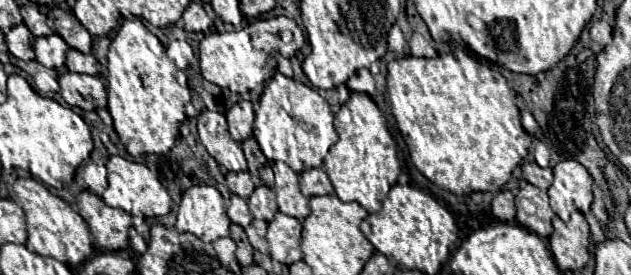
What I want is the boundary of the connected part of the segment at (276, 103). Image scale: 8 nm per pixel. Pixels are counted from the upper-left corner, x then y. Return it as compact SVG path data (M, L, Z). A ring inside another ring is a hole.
M276 71L260 97L254 119L254 139L268 161L284 161L296 173L302 173L304 169L322 167L328 149L338 141L332 119L330 105L312 87Z

